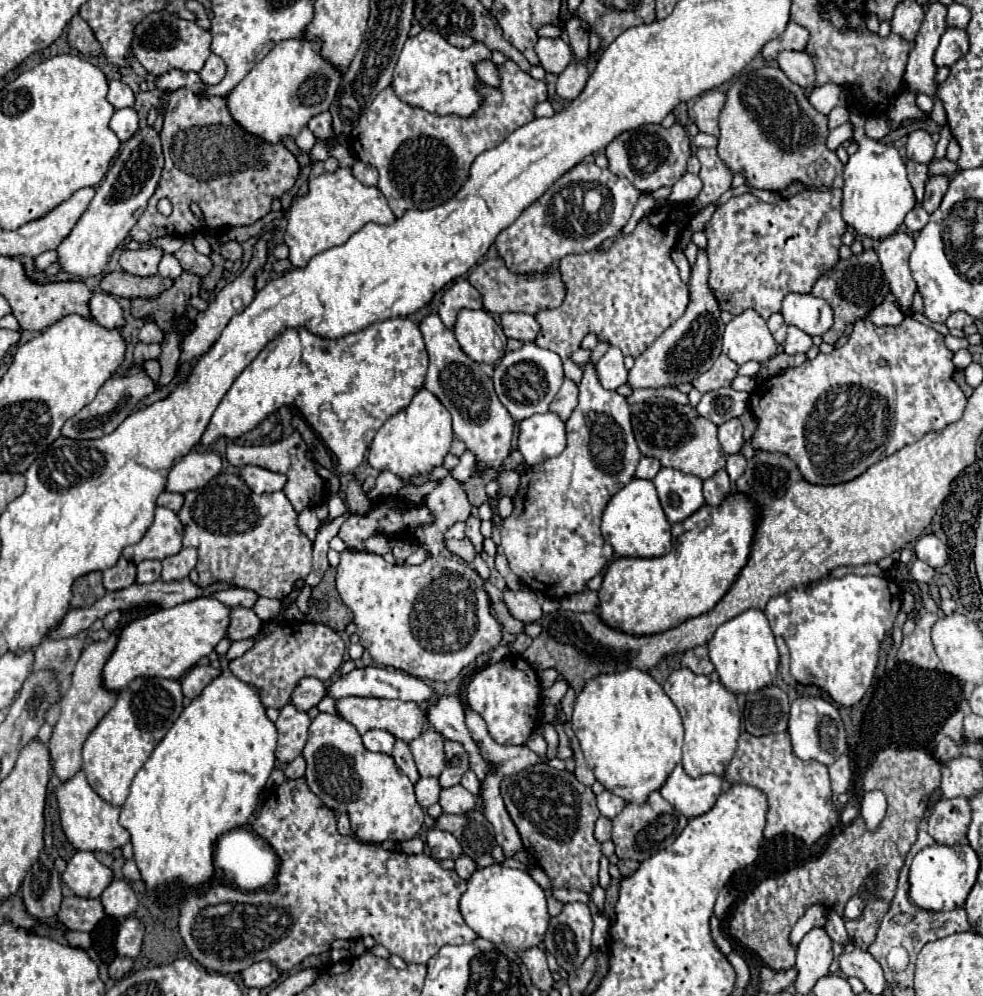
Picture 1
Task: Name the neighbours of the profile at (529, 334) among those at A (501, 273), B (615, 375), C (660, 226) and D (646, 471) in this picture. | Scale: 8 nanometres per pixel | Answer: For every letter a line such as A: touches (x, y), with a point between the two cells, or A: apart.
A: touches (518, 311)
B: apart
C: touches (539, 327)
D: apart

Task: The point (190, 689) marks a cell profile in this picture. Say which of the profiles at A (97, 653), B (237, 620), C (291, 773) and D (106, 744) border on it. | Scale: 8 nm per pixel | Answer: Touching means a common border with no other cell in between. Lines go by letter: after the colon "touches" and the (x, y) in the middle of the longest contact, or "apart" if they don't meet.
A: apart
B: apart
C: apart
D: touches (181, 689)

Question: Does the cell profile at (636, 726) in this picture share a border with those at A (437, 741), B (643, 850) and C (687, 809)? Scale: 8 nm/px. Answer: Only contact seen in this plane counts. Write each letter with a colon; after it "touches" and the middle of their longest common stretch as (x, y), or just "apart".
A: apart
B: touches (646, 801)
C: touches (668, 777)

